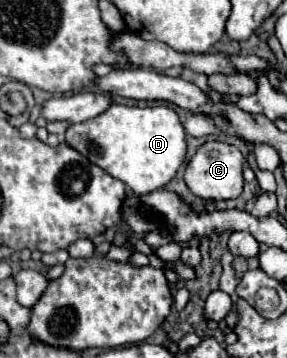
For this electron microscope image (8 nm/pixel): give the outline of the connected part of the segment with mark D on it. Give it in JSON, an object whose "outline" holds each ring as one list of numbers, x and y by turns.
{"outline":[[111,104,103,114,91,118,87,122,71,124,65,132,65,142,71,148,77,148,77,152,81,152,85,158,89,158,93,164,97,164,99,168,103,168,111,176,123,180,137,196,143,196,143,194,149,194,153,190,163,188,177,174,179,166,185,162,185,152,187,152,183,124,179,122,177,112,171,110,169,106,137,108,137,106]]}

